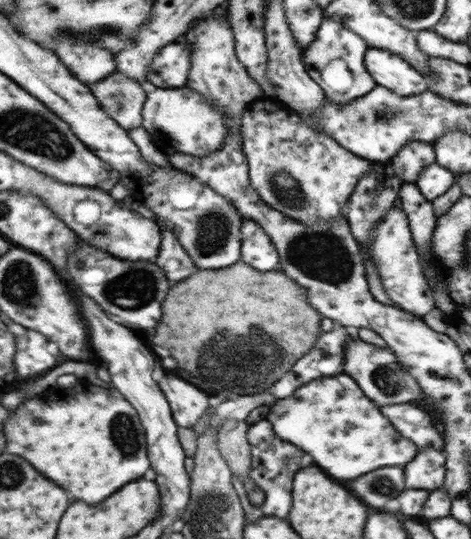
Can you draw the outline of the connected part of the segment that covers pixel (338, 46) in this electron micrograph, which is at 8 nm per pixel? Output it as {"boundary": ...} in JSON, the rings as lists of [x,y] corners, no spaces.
{"boundary":[[[323,18],[311,45],[303,50],[303,61],[310,76],[323,89],[328,102],[348,104],[367,95],[375,87],[375,80],[366,68],[368,44],[353,30],[333,18]]]}

